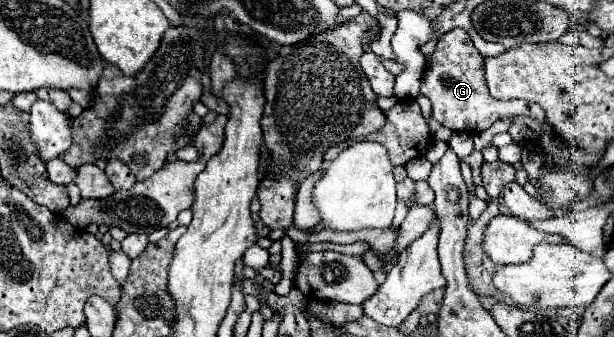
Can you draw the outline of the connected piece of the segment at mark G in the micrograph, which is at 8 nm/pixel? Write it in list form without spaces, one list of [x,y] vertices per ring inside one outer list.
[[[453,29],[439,39],[435,53],[429,59],[429,65],[423,73],[421,93],[431,101],[433,119],[437,119],[443,127],[449,127],[451,131],[465,131],[477,135],[489,129],[497,119],[527,115],[541,125],[543,133],[553,133],[553,127],[549,127],[549,121],[545,119],[545,111],[537,103],[521,101],[521,99],[497,101],[489,95],[485,75],[483,75],[483,57],[475,49],[465,29]]]

